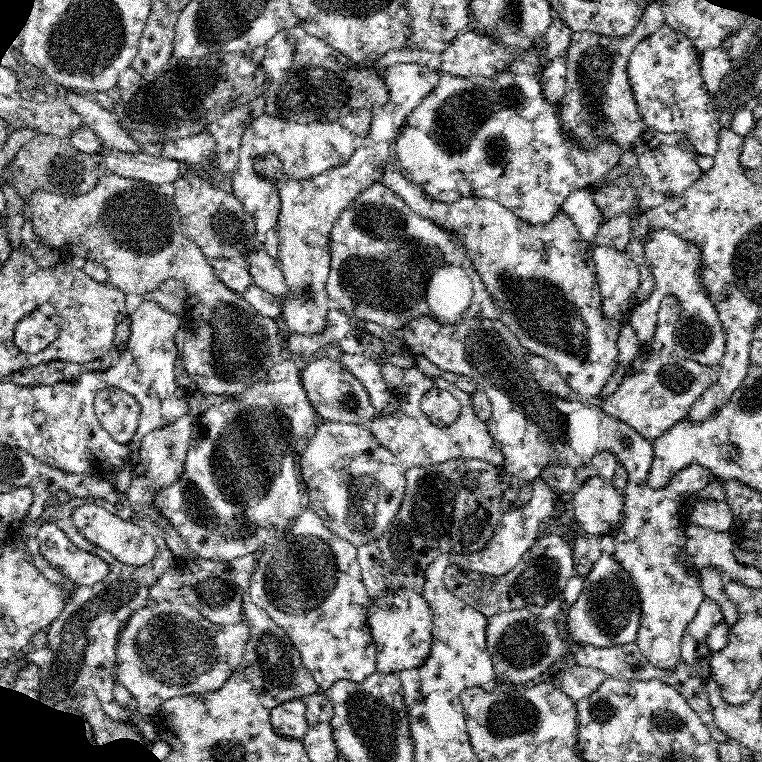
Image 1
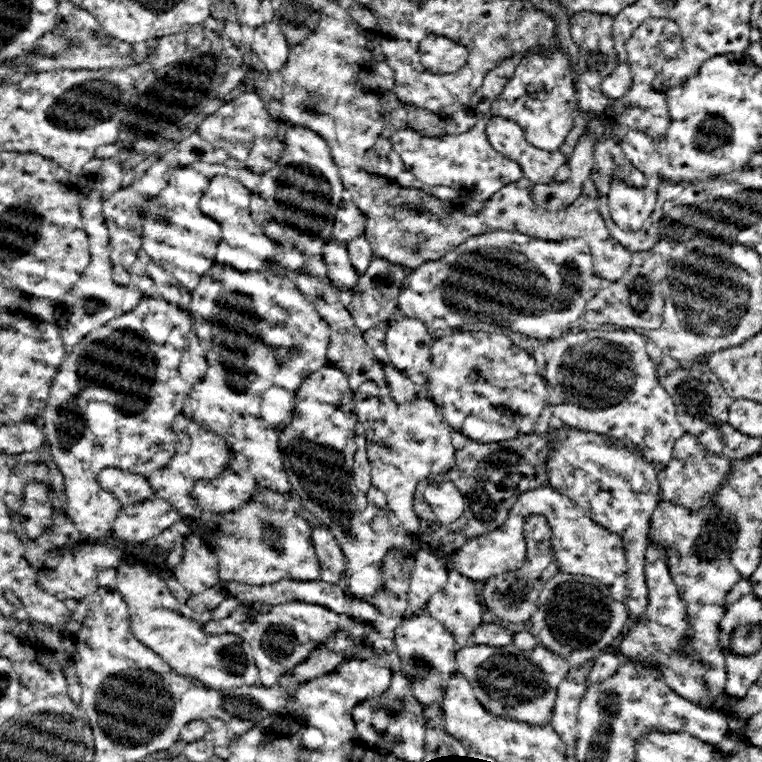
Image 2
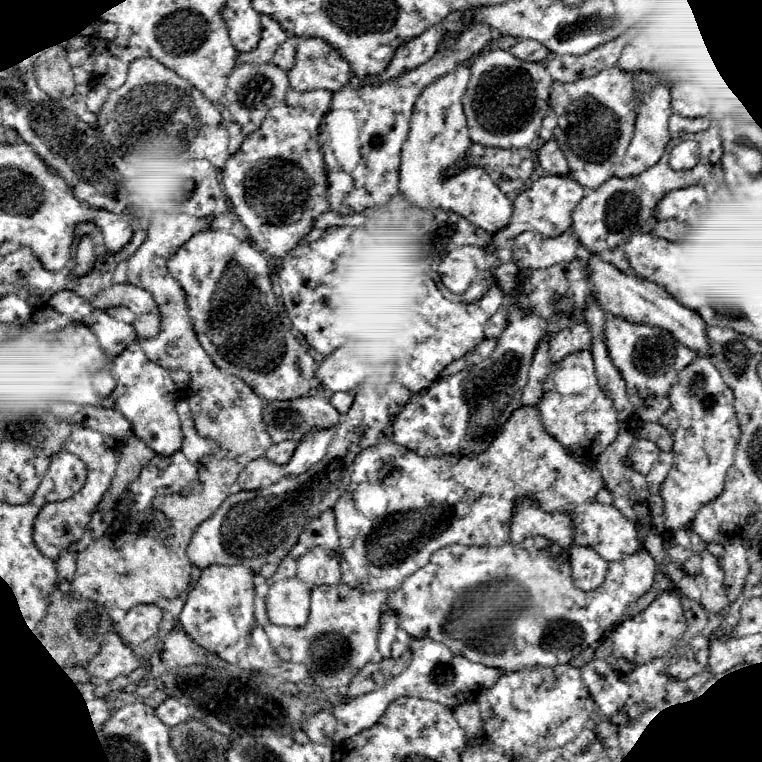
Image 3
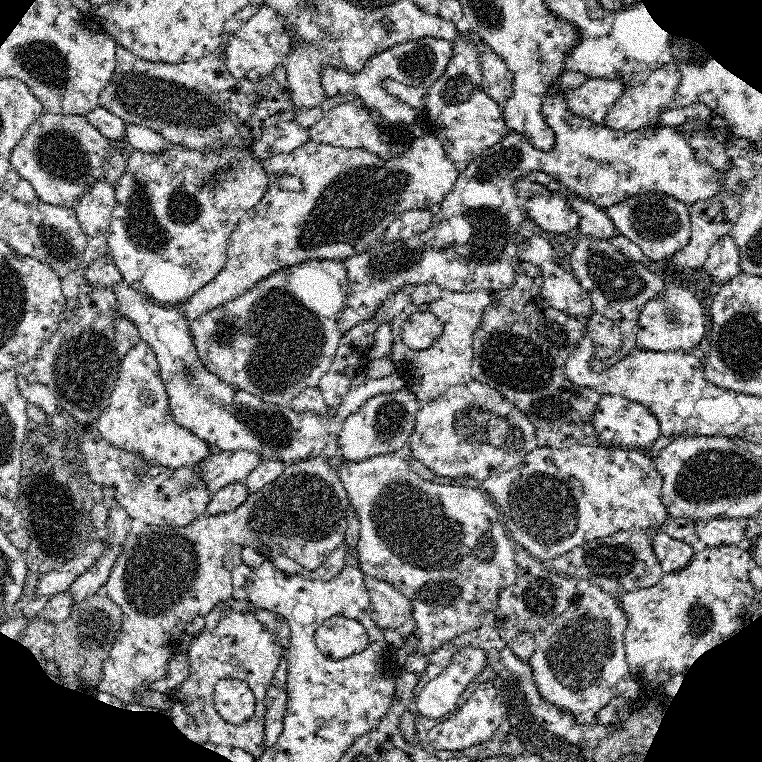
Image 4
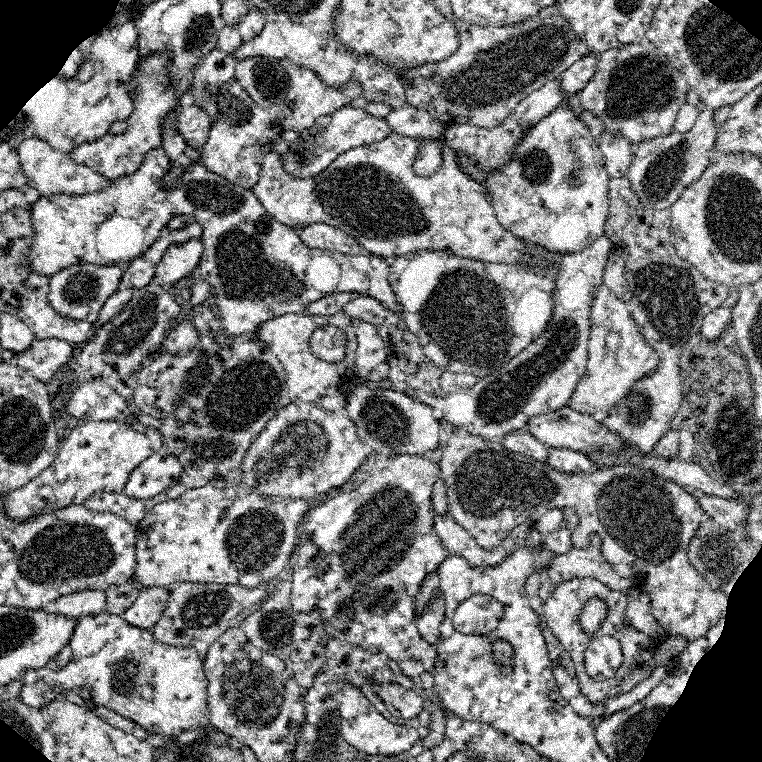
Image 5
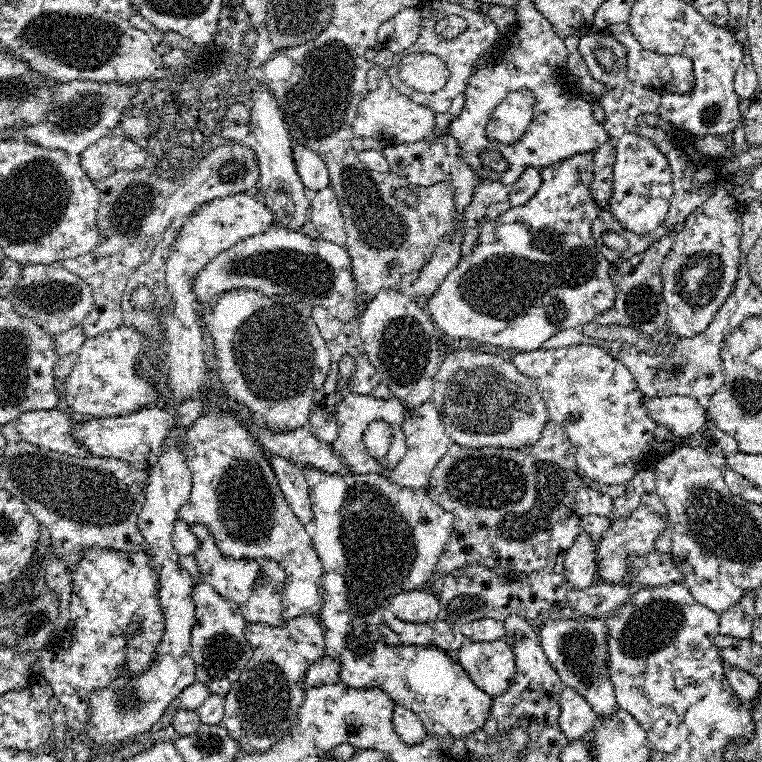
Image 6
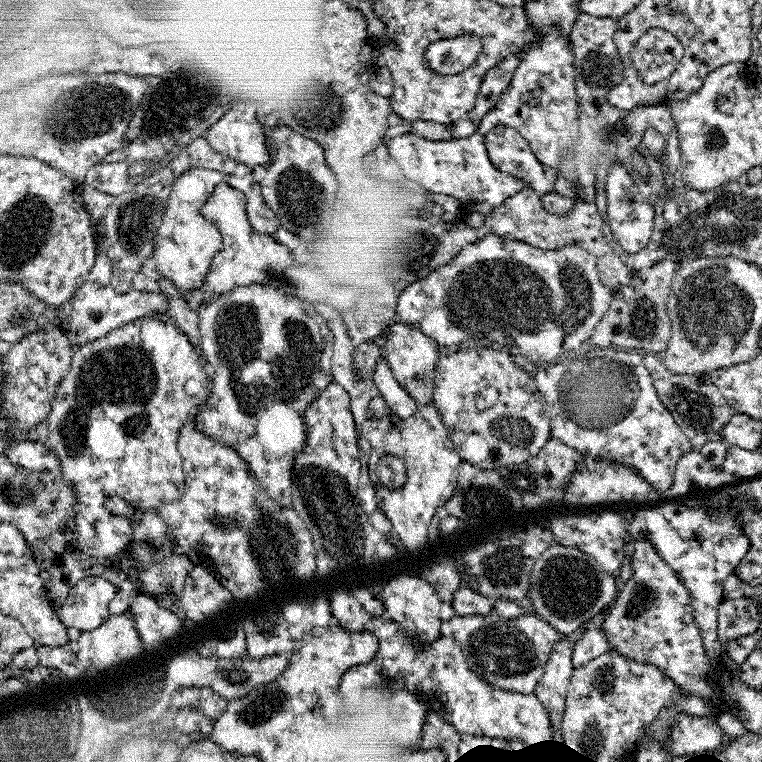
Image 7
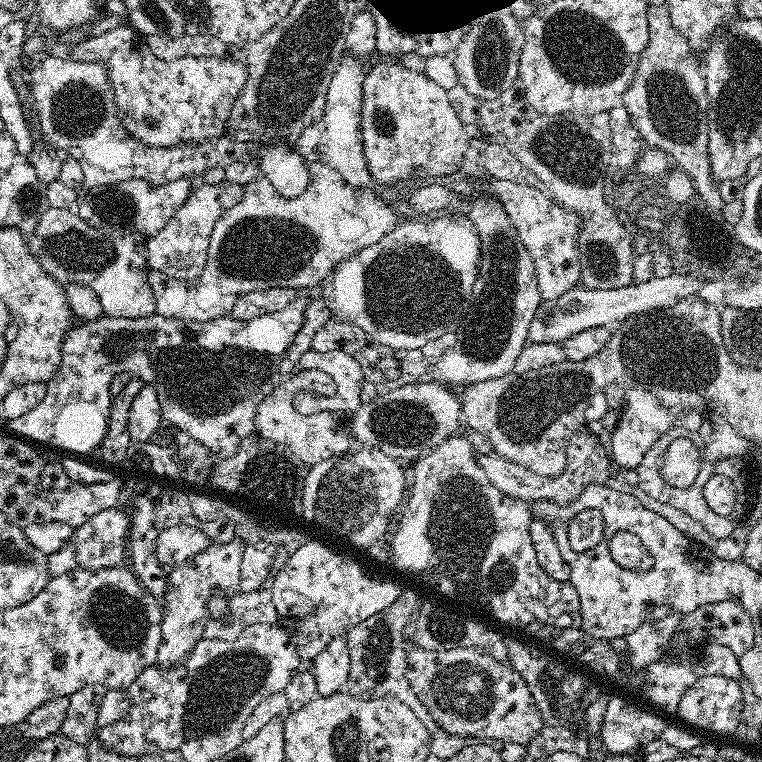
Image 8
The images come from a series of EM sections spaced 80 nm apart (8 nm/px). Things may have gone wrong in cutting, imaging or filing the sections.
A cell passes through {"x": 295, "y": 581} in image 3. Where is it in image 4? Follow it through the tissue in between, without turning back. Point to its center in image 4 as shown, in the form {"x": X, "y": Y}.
{"x": 228, "y": 419}

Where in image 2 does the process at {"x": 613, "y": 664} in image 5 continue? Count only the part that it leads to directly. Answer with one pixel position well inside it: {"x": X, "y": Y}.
{"x": 439, "y": 55}

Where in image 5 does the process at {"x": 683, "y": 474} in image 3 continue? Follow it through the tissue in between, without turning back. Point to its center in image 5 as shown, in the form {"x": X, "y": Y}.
{"x": 268, "y": 82}

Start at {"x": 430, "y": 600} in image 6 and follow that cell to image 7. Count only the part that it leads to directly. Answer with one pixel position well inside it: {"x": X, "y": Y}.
{"x": 415, "y": 605}

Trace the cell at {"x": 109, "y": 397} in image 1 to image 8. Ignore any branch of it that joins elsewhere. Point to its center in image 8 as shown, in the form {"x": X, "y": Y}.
{"x": 585, "y": 531}

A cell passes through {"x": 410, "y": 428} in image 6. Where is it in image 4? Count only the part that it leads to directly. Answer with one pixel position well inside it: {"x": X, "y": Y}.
{"x": 430, "y": 374}

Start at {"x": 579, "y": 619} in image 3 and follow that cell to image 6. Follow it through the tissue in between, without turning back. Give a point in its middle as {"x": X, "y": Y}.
{"x": 104, "y": 384}

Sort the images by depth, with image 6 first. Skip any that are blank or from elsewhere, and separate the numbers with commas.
6, 8, 5, 4, 1, 7, 2, 3

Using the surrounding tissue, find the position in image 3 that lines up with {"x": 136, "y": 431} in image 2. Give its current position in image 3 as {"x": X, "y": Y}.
{"x": 536, "y": 577}

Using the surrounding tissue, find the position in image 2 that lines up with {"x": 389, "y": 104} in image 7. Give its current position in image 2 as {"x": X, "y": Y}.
{"x": 387, "y": 98}

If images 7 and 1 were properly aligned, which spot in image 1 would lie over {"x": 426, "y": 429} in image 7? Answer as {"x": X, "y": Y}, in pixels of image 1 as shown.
{"x": 390, "y": 427}

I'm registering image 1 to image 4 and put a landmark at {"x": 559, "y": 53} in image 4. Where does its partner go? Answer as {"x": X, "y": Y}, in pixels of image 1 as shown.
{"x": 744, "y": 465}

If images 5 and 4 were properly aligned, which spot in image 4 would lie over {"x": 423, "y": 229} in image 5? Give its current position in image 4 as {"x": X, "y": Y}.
{"x": 303, "y": 243}

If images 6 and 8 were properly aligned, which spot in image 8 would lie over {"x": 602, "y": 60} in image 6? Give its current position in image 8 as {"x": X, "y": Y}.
{"x": 676, "y": 645}

